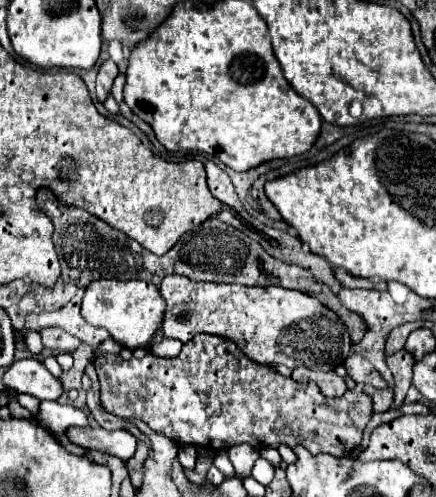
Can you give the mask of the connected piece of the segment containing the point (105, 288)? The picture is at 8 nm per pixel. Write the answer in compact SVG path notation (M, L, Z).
M100 279L100 281L92 281L86 287L82 299L82 317L96 327L104 327L124 347L138 349L138 347L146 347L146 343L158 331L164 315L164 307L166 303L160 297L158 287L152 283L146 283L142 279L128 279L128 281Z

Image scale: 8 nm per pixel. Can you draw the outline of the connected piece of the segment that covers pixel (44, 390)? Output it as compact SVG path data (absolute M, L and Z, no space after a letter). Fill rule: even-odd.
M36 357L14 361L4 373L8 389L28 393L40 401L56 401L62 395L62 383Z

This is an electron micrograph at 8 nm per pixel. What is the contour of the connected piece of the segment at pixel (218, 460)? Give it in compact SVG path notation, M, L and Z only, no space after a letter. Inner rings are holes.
M219 451L214 459L214 465L225 475L226 478L234 476L234 467L228 459L227 451Z

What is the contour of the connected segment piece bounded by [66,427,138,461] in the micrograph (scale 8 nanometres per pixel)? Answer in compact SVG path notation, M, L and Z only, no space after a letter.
M94 427L94 429L82 429L82 435L72 435L68 431L66 431L66 435L78 447L104 451L108 455L122 459L122 461L128 461L130 457L134 457L136 445L138 445L136 437L130 435L128 431L122 431L122 429L106 431L102 427Z

